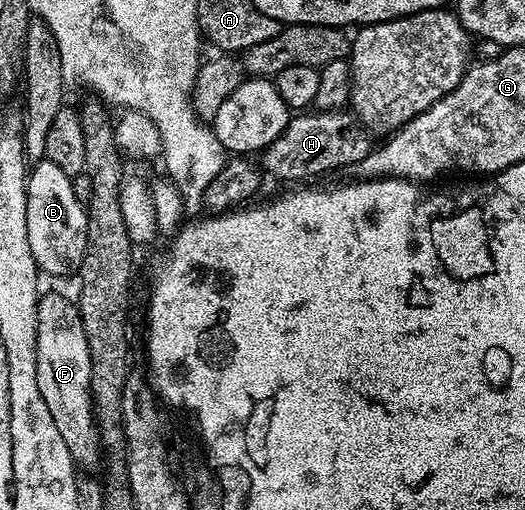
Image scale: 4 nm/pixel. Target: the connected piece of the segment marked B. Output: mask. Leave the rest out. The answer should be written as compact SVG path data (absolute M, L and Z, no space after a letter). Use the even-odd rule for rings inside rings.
M46 159L35 163L27 178L27 238L29 251L36 266L46 276L48 273L51 277L67 277L70 273L78 274L82 270L87 254L87 211L84 202L75 191L73 178L61 171L57 163Z

